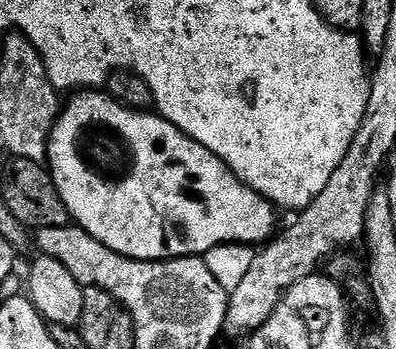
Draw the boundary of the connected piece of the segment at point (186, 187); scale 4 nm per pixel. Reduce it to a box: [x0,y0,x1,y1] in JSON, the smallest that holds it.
[47,91,278,261]

